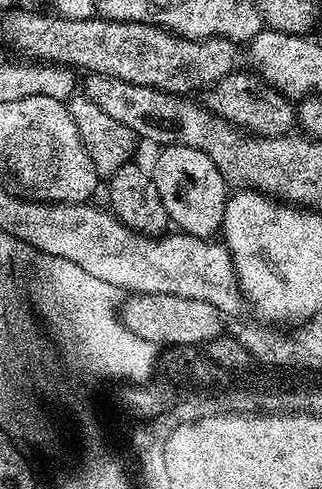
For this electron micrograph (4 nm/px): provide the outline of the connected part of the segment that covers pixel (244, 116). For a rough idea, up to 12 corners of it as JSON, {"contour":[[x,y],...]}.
{"contour":[[258,74],[214,84],[211,110],[253,135],[297,127],[296,104]]}

